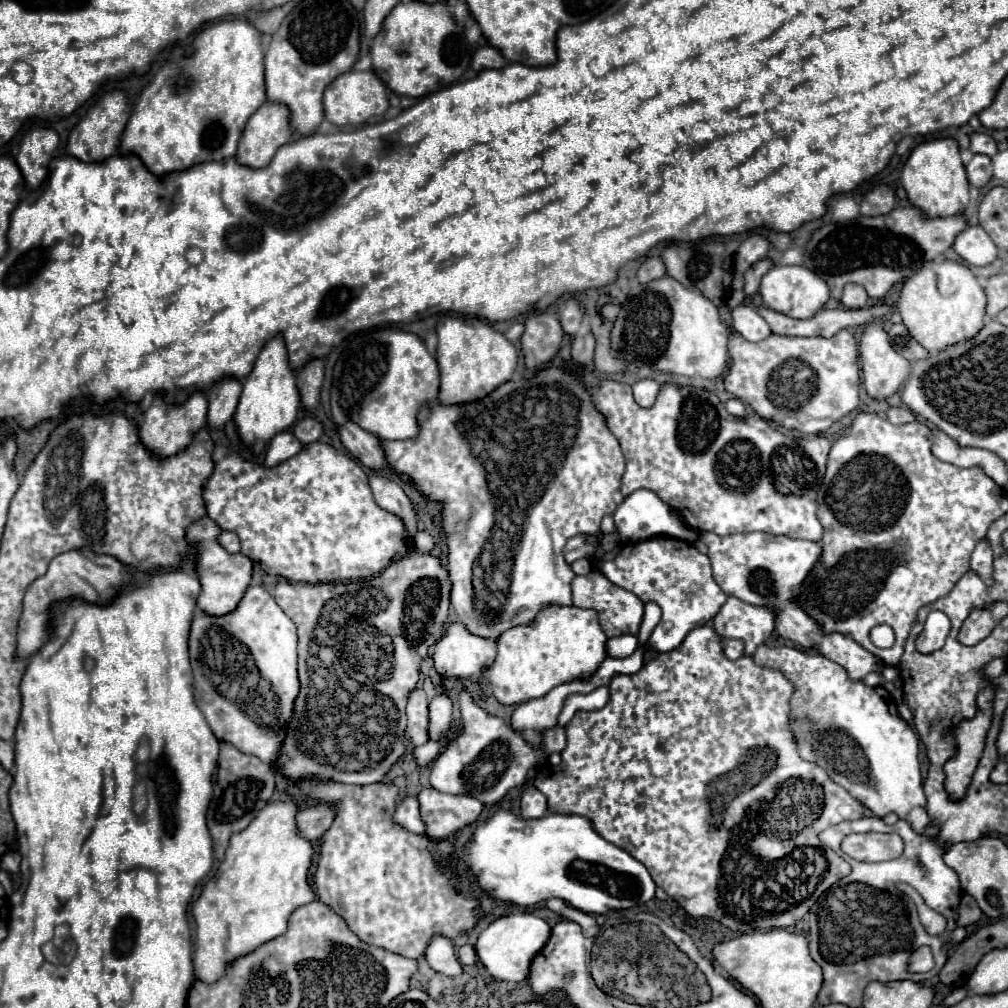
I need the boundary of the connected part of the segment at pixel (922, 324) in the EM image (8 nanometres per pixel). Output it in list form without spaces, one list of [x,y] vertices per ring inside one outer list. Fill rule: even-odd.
[[[933,260],[923,264],[915,276],[911,276],[897,302],[909,334],[929,352],[945,350],[957,342],[965,342],[985,326],[985,292],[977,278],[963,264],[951,260]]]

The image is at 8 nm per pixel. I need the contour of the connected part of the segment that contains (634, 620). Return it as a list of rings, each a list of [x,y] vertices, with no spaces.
[[[585,574],[585,576],[575,576],[573,578],[573,606],[577,608],[589,608],[597,610],[599,614],[599,624],[607,638],[623,636],[623,634],[637,634],[639,624],[643,618],[643,602],[629,590],[609,582],[603,574]]]

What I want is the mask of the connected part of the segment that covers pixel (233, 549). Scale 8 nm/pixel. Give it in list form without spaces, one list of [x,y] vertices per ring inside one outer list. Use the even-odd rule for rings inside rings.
[[[223,530],[223,532],[217,536],[217,540],[219,540],[219,544],[221,544],[227,552],[231,552],[231,554],[237,554],[239,548],[241,548],[237,534],[233,534],[233,532],[229,532],[229,530]]]

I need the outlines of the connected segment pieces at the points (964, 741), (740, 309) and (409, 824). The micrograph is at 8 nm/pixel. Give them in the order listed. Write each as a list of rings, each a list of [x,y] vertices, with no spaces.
[[[987,688],[977,696],[979,714],[973,720],[965,720],[957,730],[959,752],[945,764],[945,788],[953,798],[961,798],[971,782],[971,774],[977,768],[979,756],[985,746],[985,734],[991,726],[991,698],[993,690]]]
[[[737,306],[731,312],[731,318],[733,318],[733,330],[749,342],[761,342],[771,334],[769,324],[751,306]]]
[[[411,794],[399,802],[399,806],[393,814],[393,820],[415,834],[425,834],[425,824],[421,820],[421,810],[419,810],[419,802],[417,802],[415,794]]]

